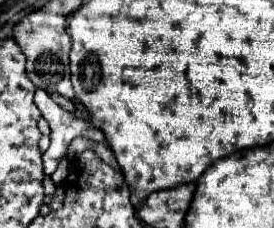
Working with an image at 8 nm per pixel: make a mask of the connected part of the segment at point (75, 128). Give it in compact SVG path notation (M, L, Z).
M37 89L35 91L35 105L39 107L39 111L43 113L45 121L49 123L51 127L51 145L49 149L43 153L43 173L51 175L55 169L57 169L57 163L59 159L67 153L67 147L69 143L79 137L79 135L85 135L93 141L101 141L105 143L103 139L103 133L93 127L93 125L87 125L81 117L75 117L73 113L61 109L49 95L47 91L41 91Z

